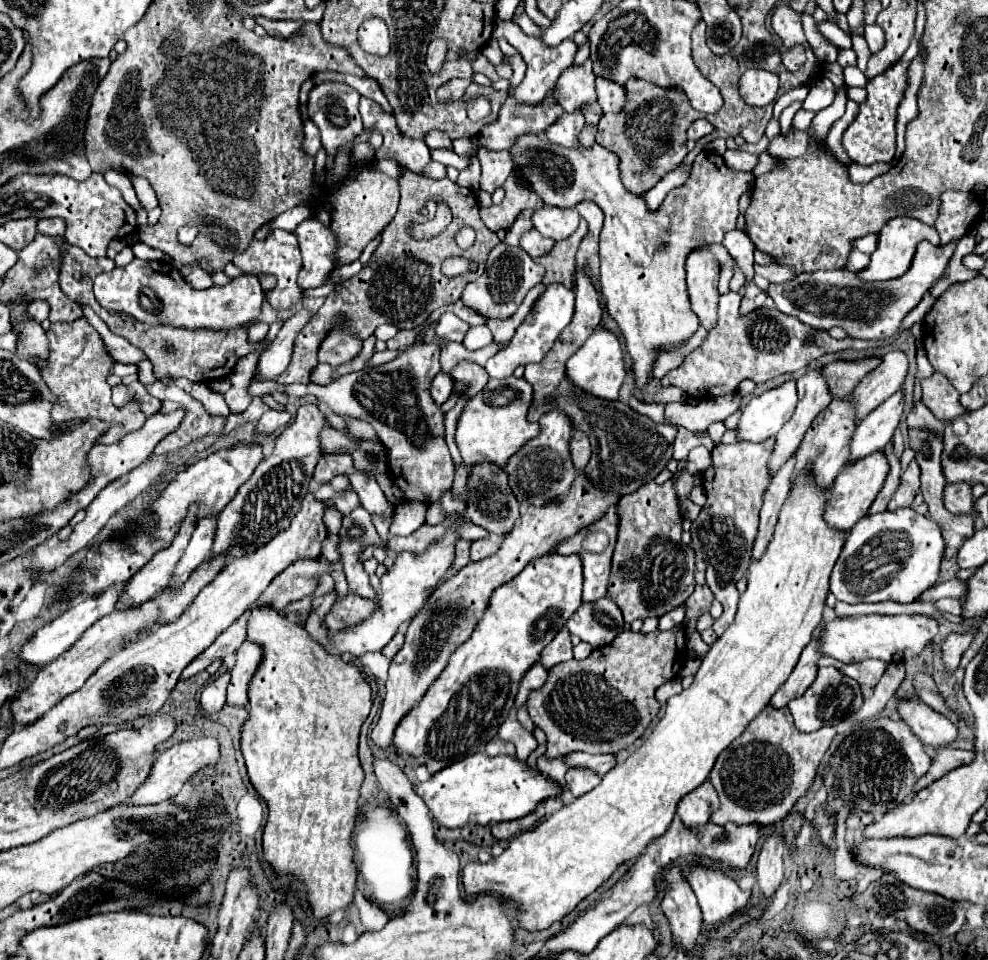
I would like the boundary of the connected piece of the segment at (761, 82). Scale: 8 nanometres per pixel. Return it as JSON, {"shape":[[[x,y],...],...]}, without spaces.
{"shape":[[[747,70],[739,78],[739,94],[749,106],[767,106],[775,102],[779,90],[779,78],[769,70]]]}

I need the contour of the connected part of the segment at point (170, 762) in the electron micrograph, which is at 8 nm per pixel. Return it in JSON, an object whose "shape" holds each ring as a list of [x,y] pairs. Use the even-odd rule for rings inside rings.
{"shape":[[[209,736],[209,738],[197,738],[197,740],[175,744],[173,748],[169,748],[163,754],[157,756],[157,760],[153,764],[153,770],[151,770],[151,776],[147,778],[145,784],[141,784],[137,788],[137,792],[129,798],[129,802],[133,802],[133,804],[155,804],[155,802],[175,798],[185,782],[189,782],[199,770],[203,770],[207,766],[215,766],[217,760],[219,760],[219,742],[217,742],[217,738]]]}

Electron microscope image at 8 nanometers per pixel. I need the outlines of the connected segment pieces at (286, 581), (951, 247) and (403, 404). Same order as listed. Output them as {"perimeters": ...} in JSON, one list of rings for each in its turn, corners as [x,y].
{"perimeters":[[[[327,558],[297,560],[269,584],[269,588],[251,608],[271,604],[275,610],[283,610],[295,600],[313,596],[315,588],[319,586],[319,578],[325,574],[331,574],[331,562]]],[[[923,240],[917,246],[915,258],[909,272],[887,282],[863,282],[847,270],[817,270],[799,274],[795,280],[785,284],[771,284],[767,290],[775,300],[777,310],[795,316],[813,328],[829,330],[841,326],[851,338],[859,340],[885,340],[899,332],[903,318],[919,304],[923,294],[943,276],[959,240],[951,240],[945,246],[933,246]]],[[[417,344],[409,346],[393,362],[371,366],[361,372],[351,372],[327,386],[319,384],[277,384],[277,382],[251,381],[248,392],[252,397],[283,392],[287,396],[315,394],[335,414],[345,418],[357,418],[369,422],[377,438],[387,450],[387,474],[393,484],[399,486],[407,502],[433,504],[453,484],[455,466],[451,462],[449,448],[445,444],[445,412],[431,398],[431,382],[439,374],[441,344]]]]}

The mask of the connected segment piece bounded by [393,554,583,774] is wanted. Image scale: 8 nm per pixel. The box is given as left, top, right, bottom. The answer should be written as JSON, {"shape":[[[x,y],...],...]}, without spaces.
{"shape":[[[579,554],[543,556],[543,560],[529,564],[515,580],[497,588],[473,636],[453,652],[443,676],[423,696],[423,704],[395,730],[395,752],[415,760],[421,758],[431,774],[483,752],[511,714],[523,674],[539,660],[541,650],[581,606],[581,592],[583,562]]]}

